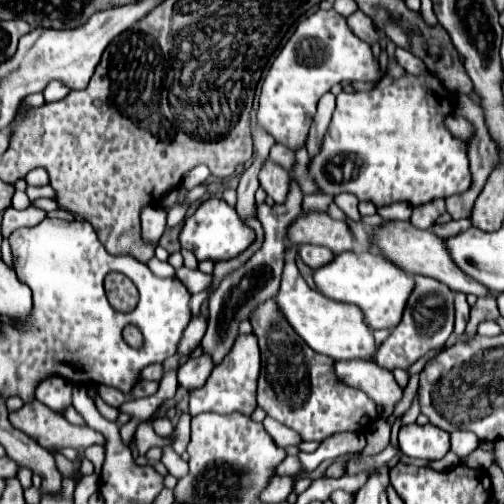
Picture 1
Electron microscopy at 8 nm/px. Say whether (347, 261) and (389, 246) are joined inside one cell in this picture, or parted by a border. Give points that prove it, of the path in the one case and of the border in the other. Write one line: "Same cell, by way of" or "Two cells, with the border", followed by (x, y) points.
Two cells, with the border (375, 250), (382, 256), (385, 256), (390, 262), (396, 264), (398, 268), (404, 270), (404, 272), (413, 275)

